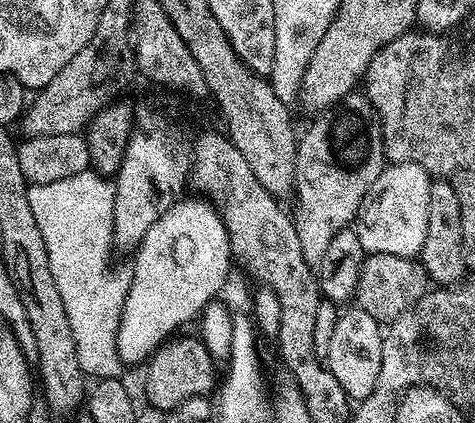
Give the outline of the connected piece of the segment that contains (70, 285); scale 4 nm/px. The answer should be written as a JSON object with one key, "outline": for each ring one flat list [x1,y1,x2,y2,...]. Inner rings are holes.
{"outline":[[95,171,70,175,70,179,58,179,58,183,46,183,45,185,29,184,28,198,30,199,30,211,34,211,34,219,42,231,42,239,46,243,46,255,50,255,50,271,54,275,54,283,58,283,58,295,62,295,62,307,66,307,66,319,70,319,70,331,74,335,74,347,78,351,78,363,81,374,92,376,92,379,103,379,105,377,119,378,121,376,122,362,116,350,116,336,120,326,120,316,124,310,124,300,128,294,128,288,132,282,131,276,119,277,114,270,108,269,108,260,114,254,112,243,112,232,114,231,114,195,116,186,107,176]]}

